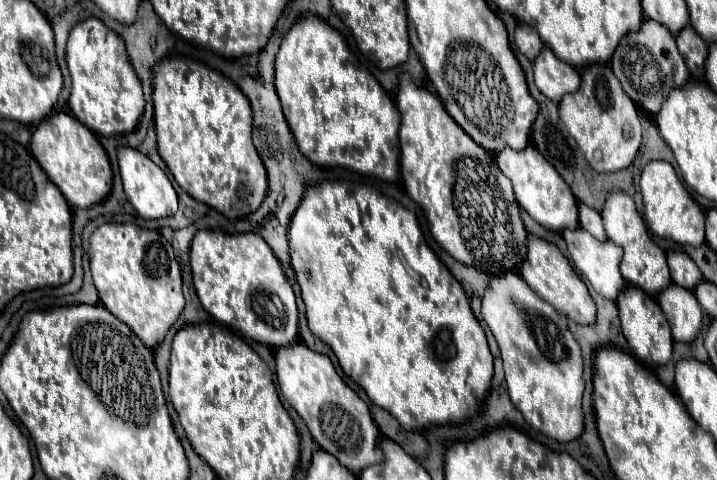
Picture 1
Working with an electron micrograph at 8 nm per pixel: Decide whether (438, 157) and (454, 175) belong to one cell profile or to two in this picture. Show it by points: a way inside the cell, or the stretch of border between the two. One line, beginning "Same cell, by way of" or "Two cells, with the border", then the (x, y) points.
Same cell, by way of (445, 169)

